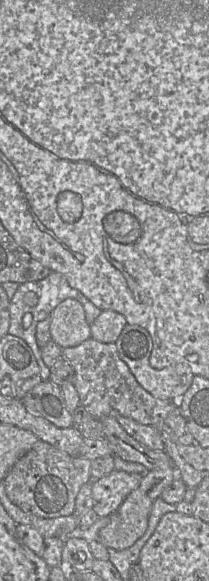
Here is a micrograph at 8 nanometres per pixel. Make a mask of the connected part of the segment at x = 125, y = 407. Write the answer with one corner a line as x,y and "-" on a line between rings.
90,337
77,346
62,348
61,357
74,369
72,384
78,392
79,405
100,421
104,417
124,416
140,424
159,427
178,408
178,400
155,398
136,381
119,357
115,343
103,343

